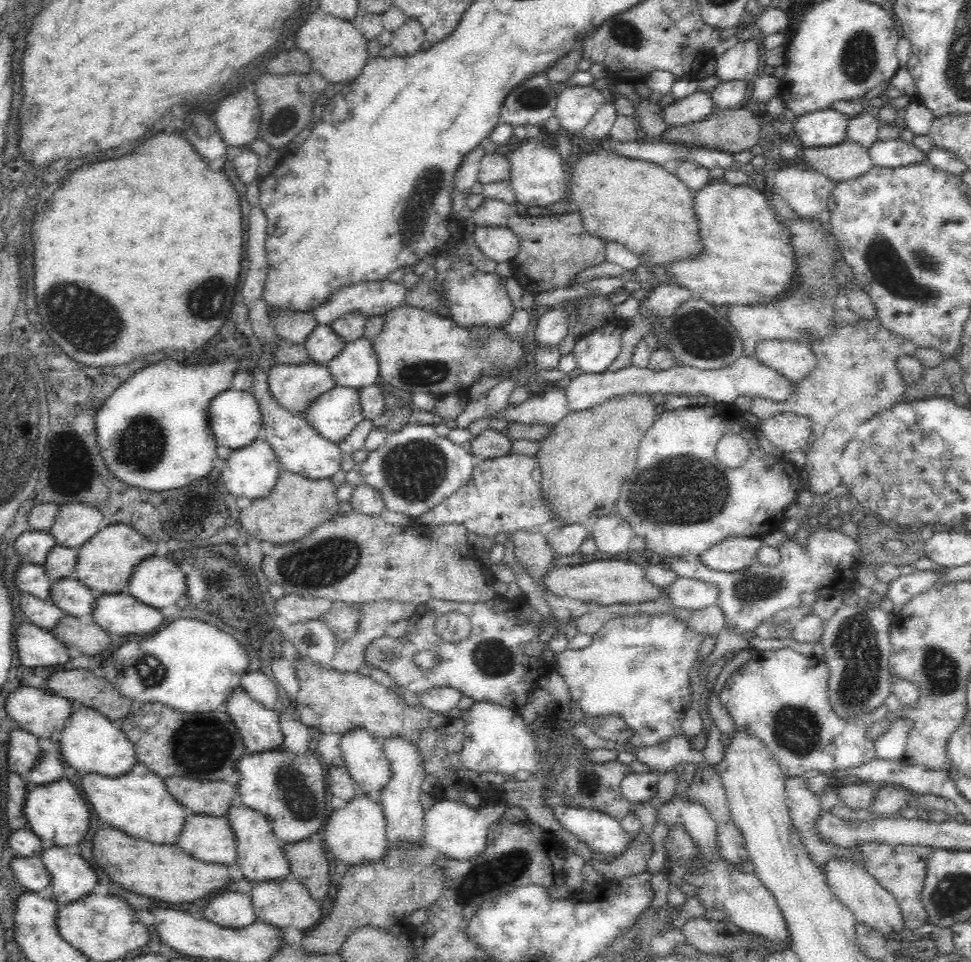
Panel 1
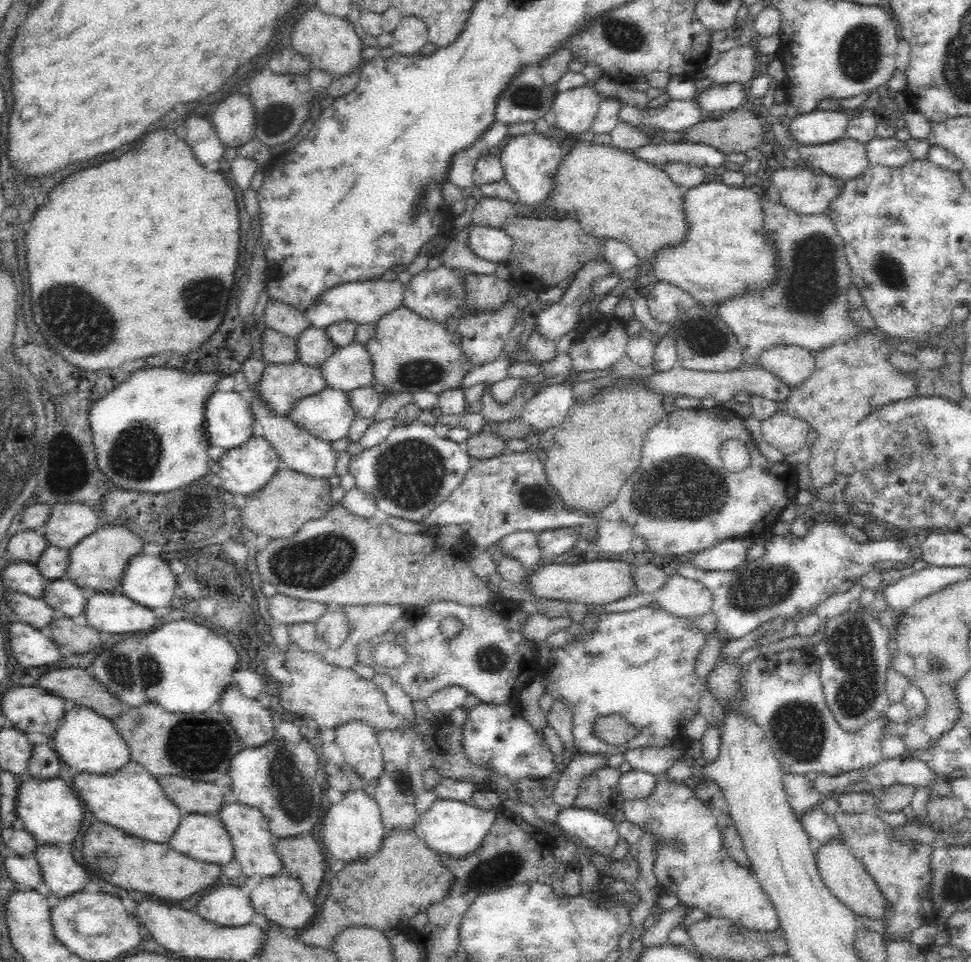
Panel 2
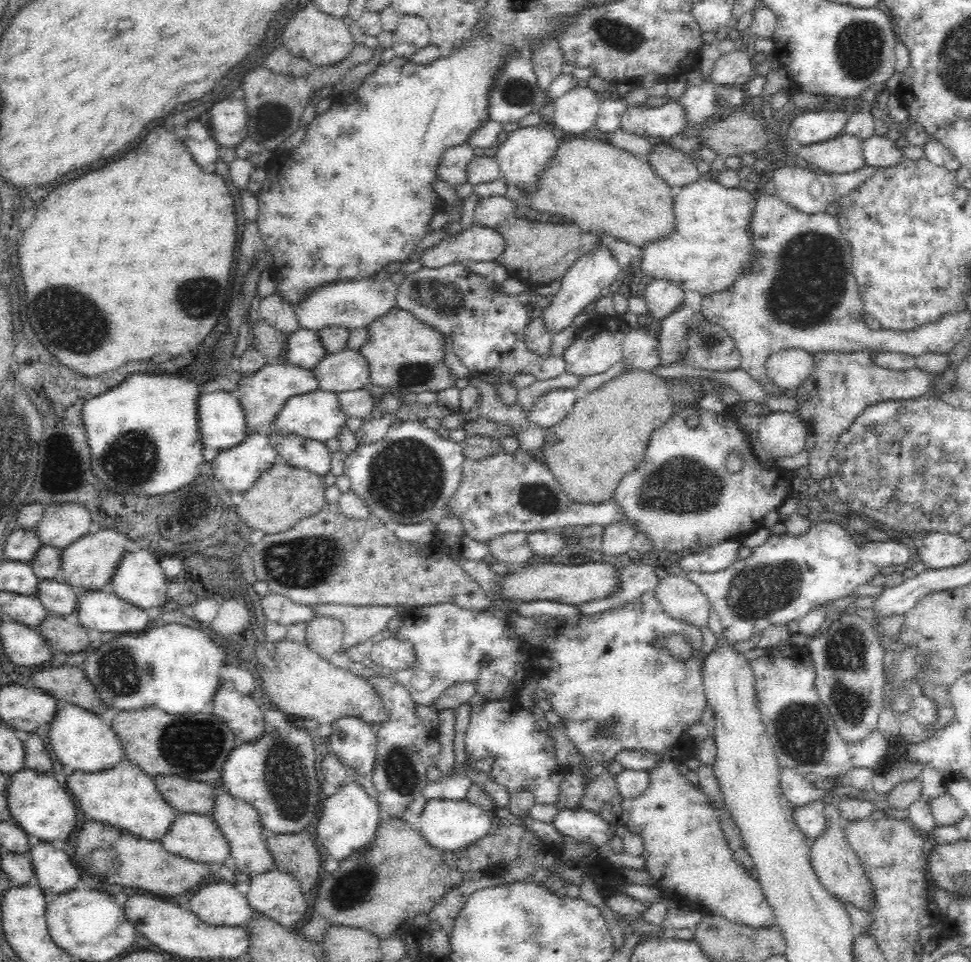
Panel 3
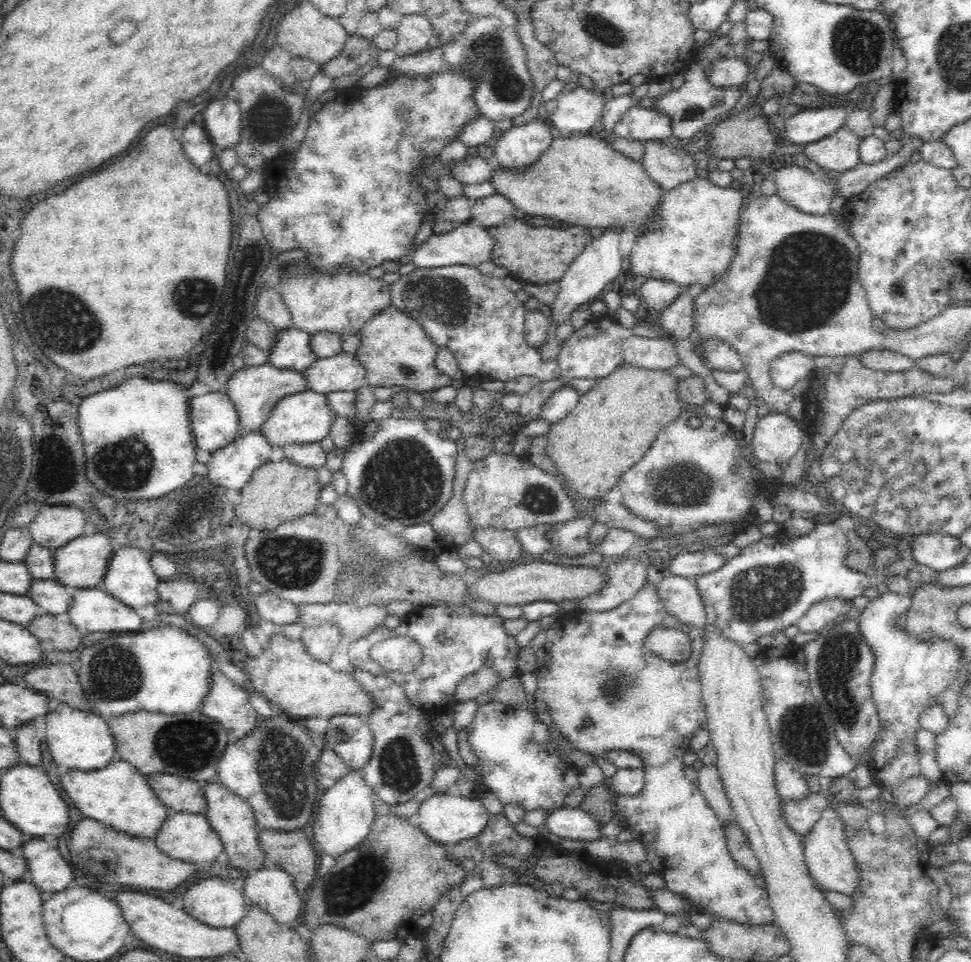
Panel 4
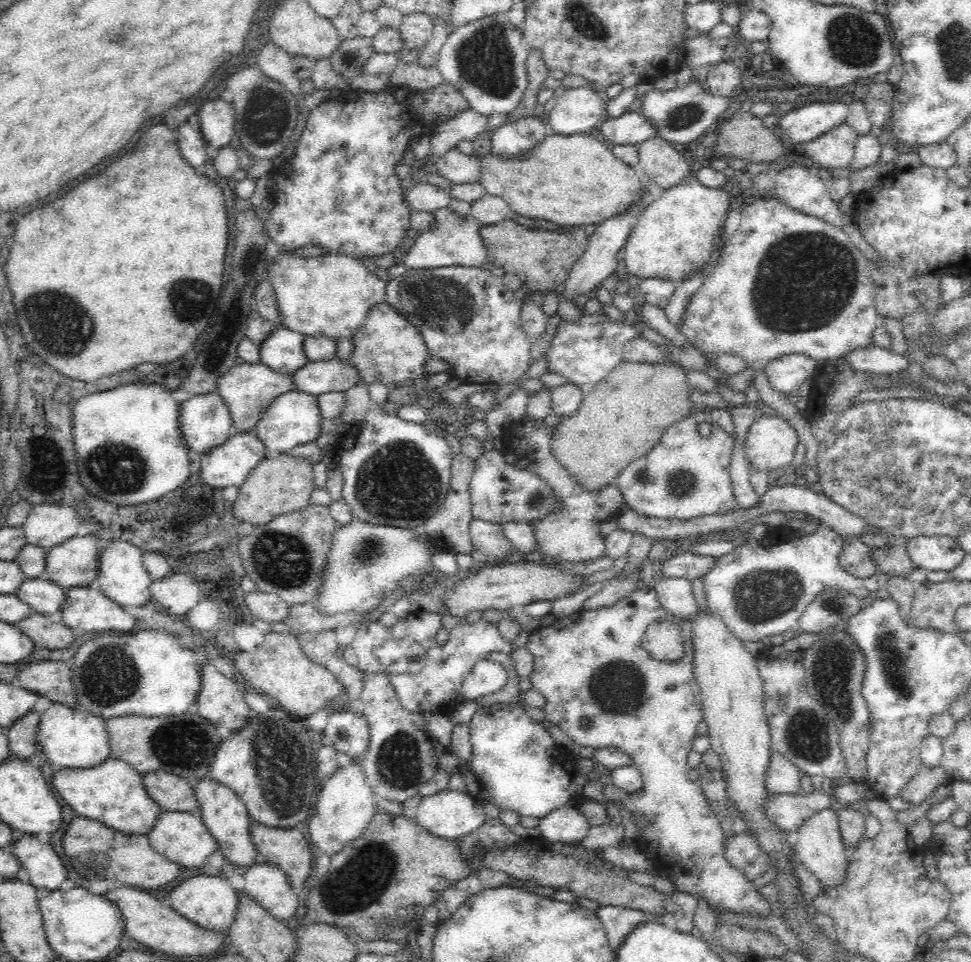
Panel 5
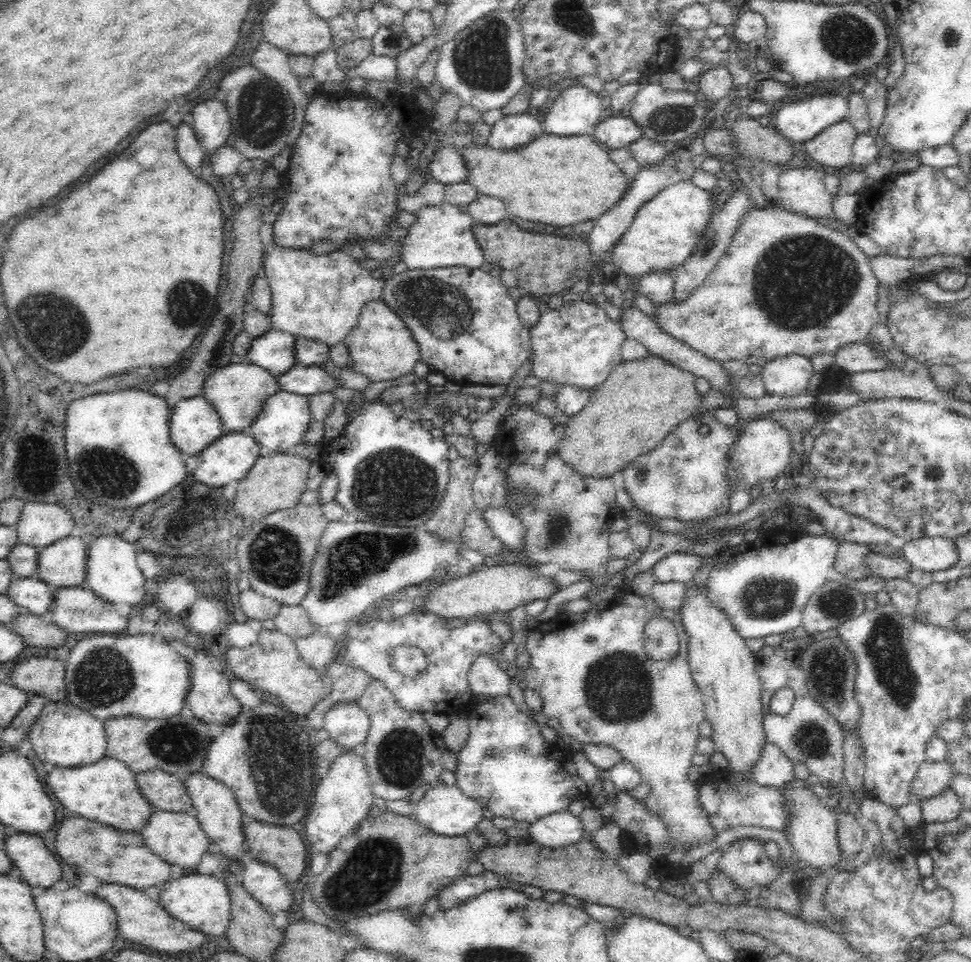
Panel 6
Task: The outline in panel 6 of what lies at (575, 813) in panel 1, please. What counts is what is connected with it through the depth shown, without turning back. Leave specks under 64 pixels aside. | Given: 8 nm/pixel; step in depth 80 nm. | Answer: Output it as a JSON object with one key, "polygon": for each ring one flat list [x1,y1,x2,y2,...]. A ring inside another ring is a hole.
{"polygon":[[565,809,532,823,527,838,542,846,556,848,581,842,585,835,588,833,580,815]]}

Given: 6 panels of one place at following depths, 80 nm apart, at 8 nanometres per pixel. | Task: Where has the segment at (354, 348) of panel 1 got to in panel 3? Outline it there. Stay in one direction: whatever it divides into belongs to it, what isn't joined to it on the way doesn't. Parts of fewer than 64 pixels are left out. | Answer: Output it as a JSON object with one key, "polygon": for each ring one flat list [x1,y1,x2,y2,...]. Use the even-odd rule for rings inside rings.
{"polygon":[[359,349,328,354,313,369,322,390,338,393,370,387,370,363]]}

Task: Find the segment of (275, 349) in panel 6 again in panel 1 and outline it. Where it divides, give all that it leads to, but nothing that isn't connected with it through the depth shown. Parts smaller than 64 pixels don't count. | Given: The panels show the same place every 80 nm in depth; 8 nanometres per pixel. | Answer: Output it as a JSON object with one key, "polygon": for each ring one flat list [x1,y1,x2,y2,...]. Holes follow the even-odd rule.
{"polygon":[[318,325,304,344,314,362,326,364,336,358,348,344,347,339,334,331,332,325]]}

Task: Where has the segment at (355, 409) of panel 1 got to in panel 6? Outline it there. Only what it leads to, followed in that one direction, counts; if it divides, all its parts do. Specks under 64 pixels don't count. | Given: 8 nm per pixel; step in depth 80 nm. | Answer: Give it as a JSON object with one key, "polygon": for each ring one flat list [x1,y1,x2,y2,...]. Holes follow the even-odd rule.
{"polygon":[[282,390,268,398,263,412,248,432,261,444,266,453,291,452,298,444,304,443,304,436,312,426,312,418,313,412,310,410,308,396]]}

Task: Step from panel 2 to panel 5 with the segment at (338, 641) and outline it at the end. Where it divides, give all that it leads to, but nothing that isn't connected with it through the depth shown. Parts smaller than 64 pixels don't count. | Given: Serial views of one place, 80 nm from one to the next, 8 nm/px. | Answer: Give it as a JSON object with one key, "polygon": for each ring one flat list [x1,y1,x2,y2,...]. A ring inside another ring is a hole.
{"polygon":[[333,629,308,631,297,634,302,650,312,661,324,665,338,652,339,644,336,641,336,632]]}

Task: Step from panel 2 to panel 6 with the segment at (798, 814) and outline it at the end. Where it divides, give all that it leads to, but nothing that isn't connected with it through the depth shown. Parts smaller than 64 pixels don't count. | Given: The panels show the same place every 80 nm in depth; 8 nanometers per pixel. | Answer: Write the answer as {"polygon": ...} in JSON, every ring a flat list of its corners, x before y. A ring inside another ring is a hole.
{"polygon":[[767,742,761,762,755,767,755,782,780,791,797,782,794,776,794,764,779,748]]}

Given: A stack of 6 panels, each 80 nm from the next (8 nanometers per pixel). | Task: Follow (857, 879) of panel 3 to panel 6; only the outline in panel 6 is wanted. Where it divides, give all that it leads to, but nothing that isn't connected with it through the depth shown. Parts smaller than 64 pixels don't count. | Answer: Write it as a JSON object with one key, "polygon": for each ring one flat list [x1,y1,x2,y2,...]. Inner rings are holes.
{"polygon":[[797,780,797,782,788,786,786,791,782,791,785,792,785,796,791,800,790,810,793,810,794,815,791,824,786,828,785,832,795,853,808,868,815,868,814,872,816,872,816,874,836,877,833,868,836,868,838,862,845,857,844,854,842,854,840,845,838,845,836,814,833,809,828,809,820,804,819,798,814,796,814,794,808,790,808,787,809,783,807,781],[803,788,807,788,807,790,802,790]]}

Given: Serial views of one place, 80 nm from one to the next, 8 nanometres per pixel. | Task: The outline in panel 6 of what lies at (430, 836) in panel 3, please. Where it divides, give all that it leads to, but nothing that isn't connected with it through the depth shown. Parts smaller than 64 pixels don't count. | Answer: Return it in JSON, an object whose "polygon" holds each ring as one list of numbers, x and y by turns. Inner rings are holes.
{"polygon":[[458,787,432,788,416,802,414,820,439,836,465,836,483,820,478,800,465,796]]}

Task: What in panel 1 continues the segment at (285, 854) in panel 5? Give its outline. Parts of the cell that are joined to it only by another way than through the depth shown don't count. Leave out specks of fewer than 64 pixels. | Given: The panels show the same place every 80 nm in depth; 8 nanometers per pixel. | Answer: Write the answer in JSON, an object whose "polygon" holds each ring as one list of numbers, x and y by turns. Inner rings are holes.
{"polygon":[[306,840,284,844,284,852,290,863,291,878,302,883,316,901,326,900,330,892,330,862,324,846]]}

